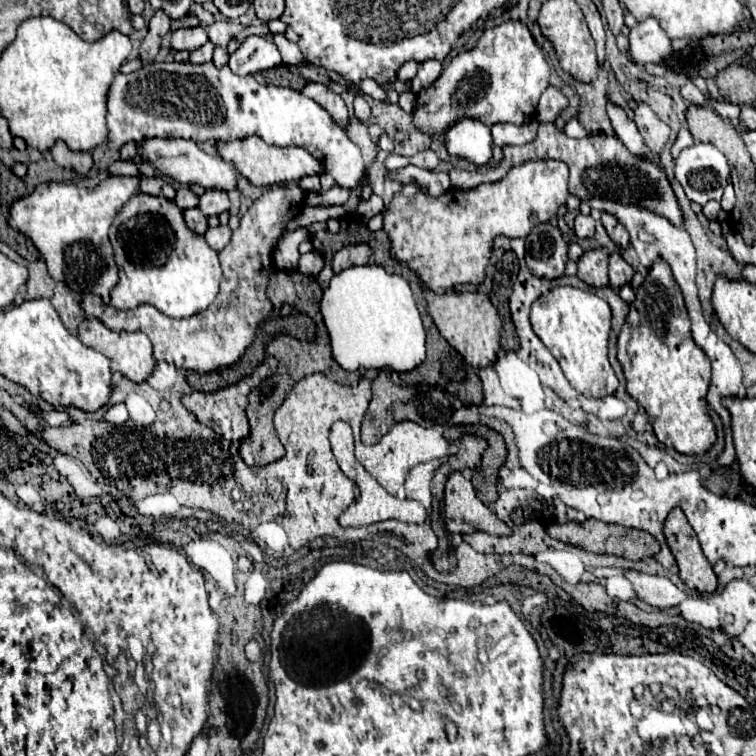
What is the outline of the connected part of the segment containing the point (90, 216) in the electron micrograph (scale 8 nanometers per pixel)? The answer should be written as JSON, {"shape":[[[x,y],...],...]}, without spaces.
{"shape":[[[110,175],[96,187],[86,189],[68,183],[40,183],[26,199],[18,199],[10,209],[10,225],[32,239],[48,265],[54,281],[68,285],[76,293],[96,293],[110,303],[110,291],[118,283],[118,267],[108,239],[108,229],[118,211],[140,191],[138,177]]]}

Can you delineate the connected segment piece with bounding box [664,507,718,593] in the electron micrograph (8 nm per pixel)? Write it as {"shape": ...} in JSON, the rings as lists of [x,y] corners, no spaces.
{"shape":[[[672,509],[664,525],[666,543],[676,557],[680,567],[680,579],[700,593],[714,593],[718,587],[718,577],[712,571],[712,565],[704,557],[698,537],[690,527],[682,509]]]}

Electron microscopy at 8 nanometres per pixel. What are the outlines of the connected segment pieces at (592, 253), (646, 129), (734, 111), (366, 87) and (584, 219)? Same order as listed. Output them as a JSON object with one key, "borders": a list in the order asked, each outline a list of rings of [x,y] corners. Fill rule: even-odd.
{"borders":[[[[590,249],[578,261],[578,277],[590,287],[608,285],[608,251]]],[[[646,103],[638,105],[638,109],[634,111],[634,121],[652,155],[660,155],[664,143],[670,137],[670,127]]],[[[710,95],[707,96],[712,108],[723,118],[723,119],[735,119],[739,118],[741,108],[738,105],[731,104],[729,102],[718,102],[713,99]]],[[[364,79],[364,81],[360,83],[360,89],[362,89],[362,93],[370,95],[372,99],[376,99],[376,101],[380,101],[380,103],[388,103],[386,91],[384,91],[378,83],[374,83],[372,79]]],[[[578,213],[574,219],[576,237],[594,237],[594,219],[590,215]]]]}

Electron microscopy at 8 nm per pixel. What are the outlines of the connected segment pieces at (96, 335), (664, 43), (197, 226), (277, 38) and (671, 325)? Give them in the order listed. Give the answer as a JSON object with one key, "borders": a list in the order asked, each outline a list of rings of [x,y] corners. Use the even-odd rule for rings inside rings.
{"borders":[[[[84,319],[78,327],[78,337],[84,345],[104,353],[106,357],[112,359],[112,371],[120,371],[122,375],[126,375],[128,379],[132,379],[134,383],[142,383],[148,379],[148,375],[152,373],[156,359],[152,355],[152,343],[148,341],[148,337],[142,331],[110,331],[100,319]]],[[[654,17],[630,29],[630,55],[636,63],[660,63],[672,53],[670,39]]],[[[194,207],[194,209],[184,209],[182,213],[184,213],[184,219],[186,219],[186,225],[188,225],[194,233],[198,233],[198,235],[204,235],[204,233],[206,233],[206,229],[208,229],[208,219],[200,213],[198,207]]],[[[274,34],[274,43],[277,46],[282,61],[288,63],[288,65],[300,65],[304,61],[304,55],[300,52],[300,49],[296,44],[289,41],[283,34]]],[[[658,259],[644,283],[636,289],[636,299],[630,305],[630,315],[618,335],[618,361],[622,363],[626,375],[626,391],[636,399],[648,413],[654,433],[660,443],[672,445],[678,453],[684,455],[702,455],[716,441],[714,423],[706,411],[706,393],[710,385],[710,361],[700,347],[696,347],[690,333],[690,319],[684,307],[682,293],[672,277],[672,271],[666,261]]]]}

